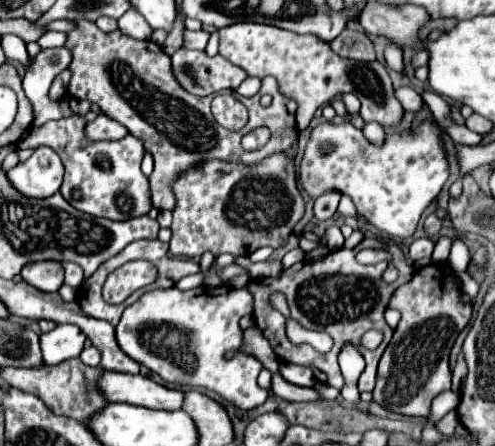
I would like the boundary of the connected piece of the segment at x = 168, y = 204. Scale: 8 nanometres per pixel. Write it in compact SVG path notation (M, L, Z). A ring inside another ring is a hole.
M75 19L73 23L75 27L67 33L65 41L65 47L71 51L71 81L67 85L67 93L71 97L97 103L105 115L117 119L129 129L131 135L143 141L145 151L155 159L155 169L149 175L151 203L155 209L173 211L175 197L169 189L169 181L173 181L183 169L189 169L197 163L223 159L231 163L255 165L277 151L285 151L287 155L297 153L297 103L279 91L279 85L273 77L265 77L259 93L249 99L231 91L231 95L235 95L247 107L249 123L241 131L227 131L211 115L213 97L193 97L191 93L185 93L181 85L177 85L171 71L171 59L163 53L161 45L149 39L137 41L129 35L123 35L119 29L113 33L103 33L93 21L87 19ZM261 95L271 95L273 103L269 107L261 107ZM261 125L269 127L271 131L267 145L255 151L243 149L241 137Z

